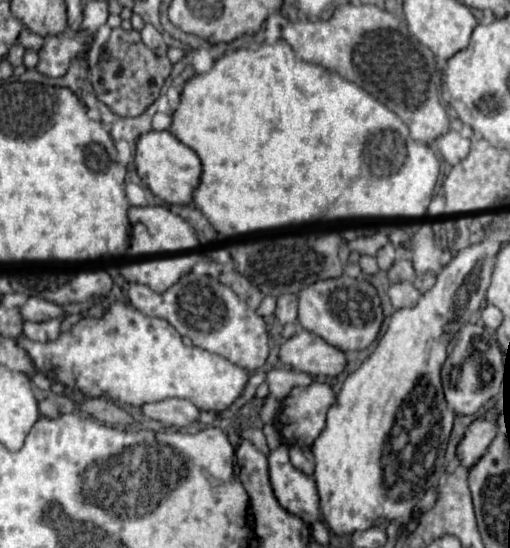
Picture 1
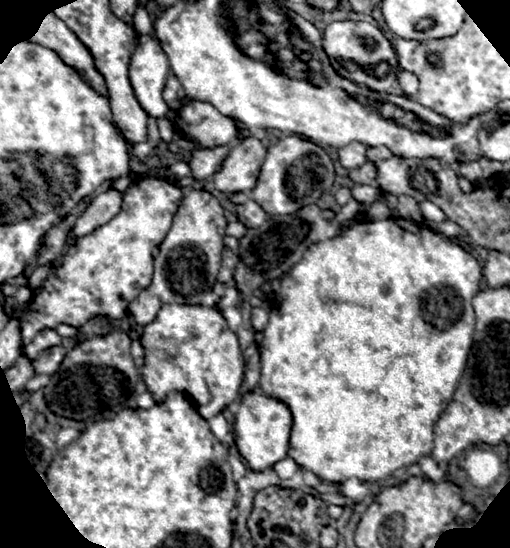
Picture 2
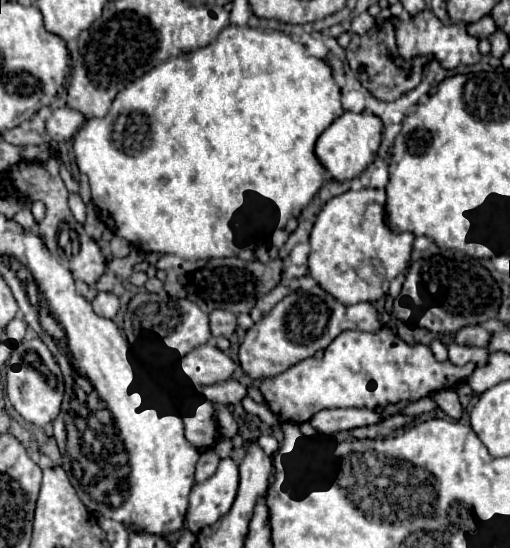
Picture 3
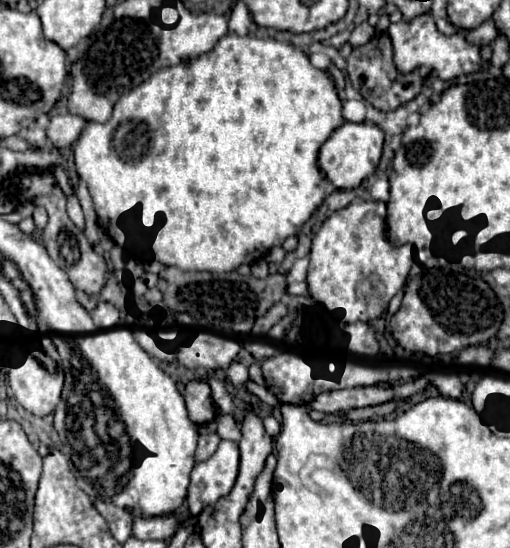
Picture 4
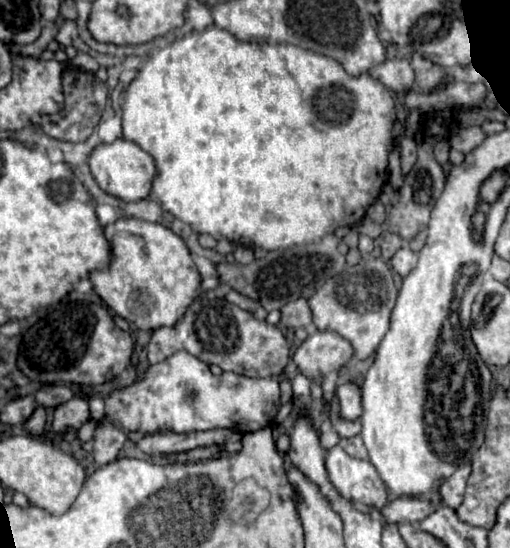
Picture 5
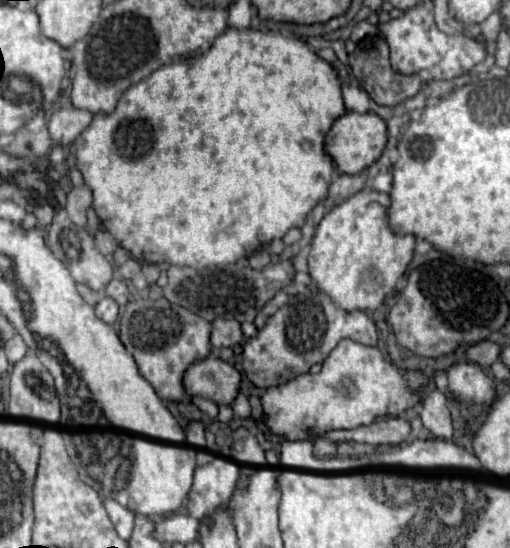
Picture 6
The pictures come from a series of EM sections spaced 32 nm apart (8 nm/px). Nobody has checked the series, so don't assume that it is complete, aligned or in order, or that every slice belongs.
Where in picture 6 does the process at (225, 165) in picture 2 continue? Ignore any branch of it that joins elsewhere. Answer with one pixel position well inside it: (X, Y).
(218, 380)

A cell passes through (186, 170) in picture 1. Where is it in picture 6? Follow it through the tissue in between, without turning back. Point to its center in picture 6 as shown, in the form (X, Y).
(357, 140)

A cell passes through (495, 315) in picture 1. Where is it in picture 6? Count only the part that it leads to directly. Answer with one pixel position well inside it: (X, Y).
(16, 349)

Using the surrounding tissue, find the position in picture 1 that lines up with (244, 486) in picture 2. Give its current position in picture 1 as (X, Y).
(116, 130)

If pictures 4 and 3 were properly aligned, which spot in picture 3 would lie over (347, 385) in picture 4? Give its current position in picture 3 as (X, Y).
(346, 406)

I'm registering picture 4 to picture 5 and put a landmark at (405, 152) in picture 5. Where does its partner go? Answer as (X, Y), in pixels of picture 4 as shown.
(76, 205)

